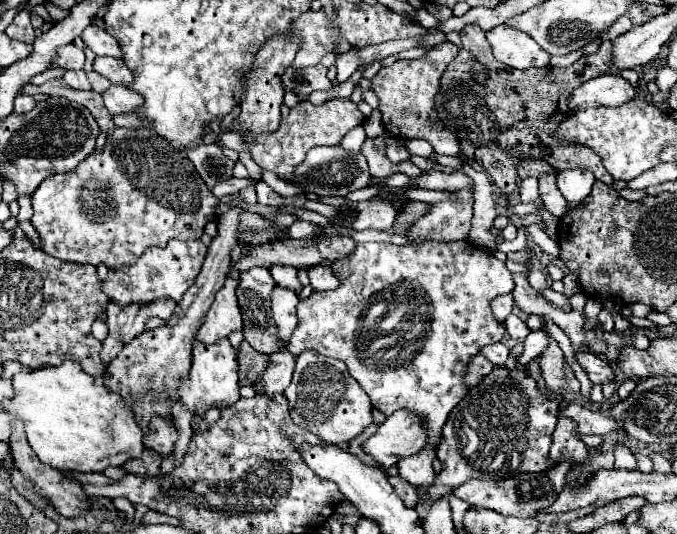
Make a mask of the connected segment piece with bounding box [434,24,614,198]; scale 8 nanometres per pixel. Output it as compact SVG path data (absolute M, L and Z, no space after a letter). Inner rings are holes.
M468 24L462 32L462 48L458 56L448 64L440 80L440 90L434 96L434 118L456 134L462 154L476 160L504 196L512 198L518 188L518 164L522 158L542 158L556 170L586 168L596 180L612 184L614 178L602 166L602 158L586 146L562 142L554 138L554 130L572 112L568 110L570 94L584 82L602 76L614 66L612 40L604 40L600 50L590 56L582 56L566 68L528 68L516 70L500 64L486 42L486 32L478 24ZM476 74L484 76L484 82L476 80Z

